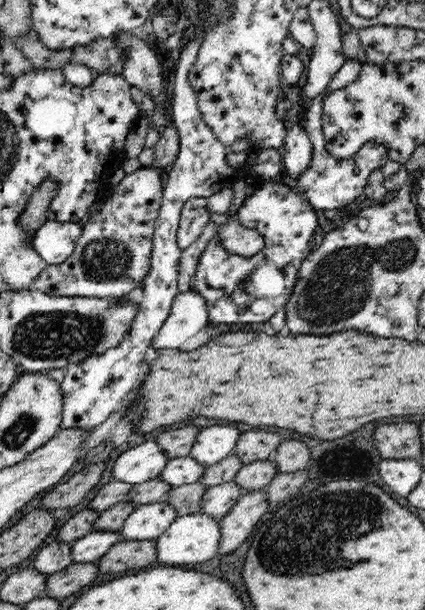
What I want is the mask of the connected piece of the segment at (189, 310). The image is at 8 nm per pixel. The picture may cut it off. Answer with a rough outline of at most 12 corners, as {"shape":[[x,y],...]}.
{"shape":[[177,296],[152,340],[157,351],[179,348],[210,324],[205,297]]}

